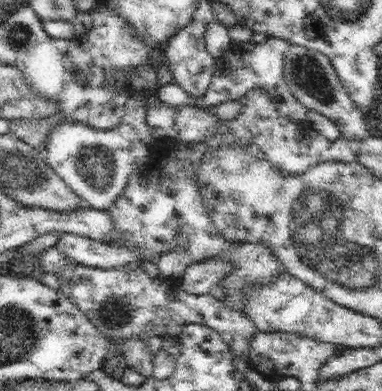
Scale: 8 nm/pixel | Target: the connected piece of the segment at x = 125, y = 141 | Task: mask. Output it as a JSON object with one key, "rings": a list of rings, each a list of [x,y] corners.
{"rings":[[[131,91],[125,104],[125,114],[118,127],[112,130],[96,129],[80,122],[62,122],[48,134],[47,164],[83,203],[98,210],[108,209],[118,201],[130,179],[130,174],[148,162],[154,139],[146,125],[144,91]]]}

